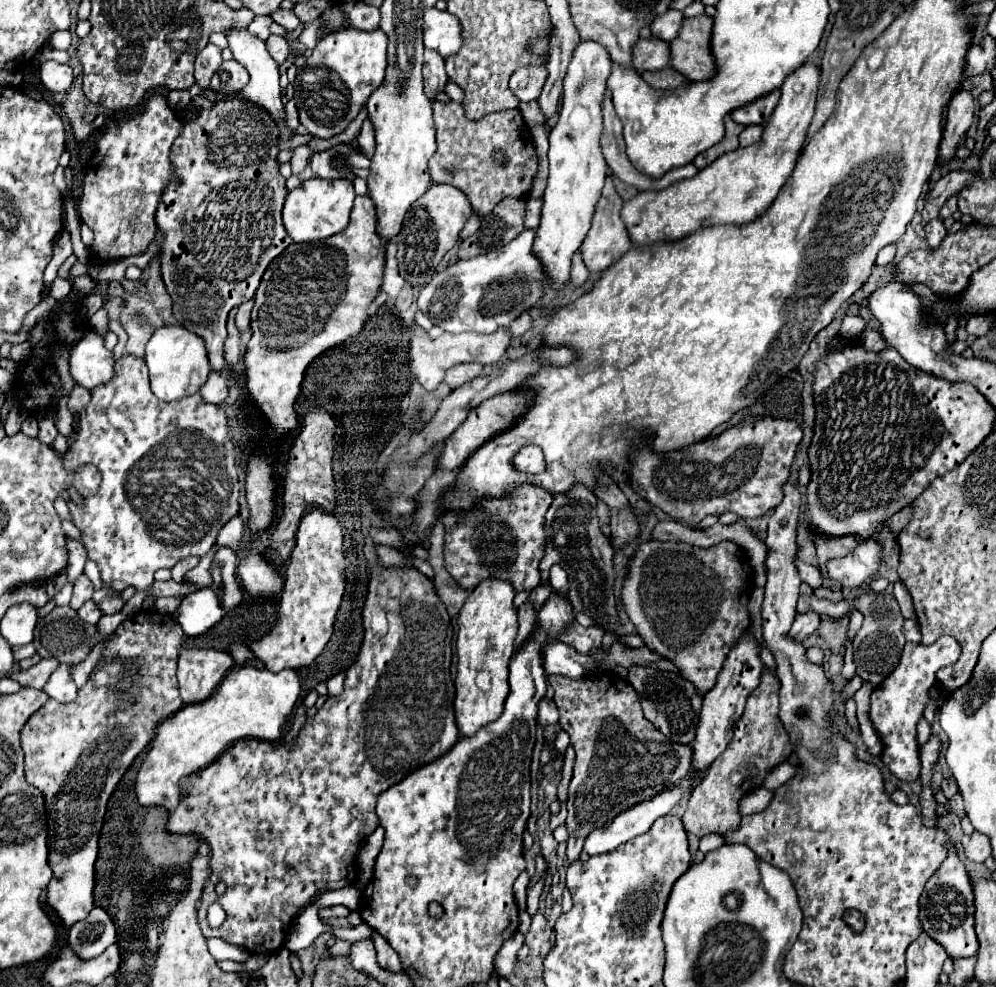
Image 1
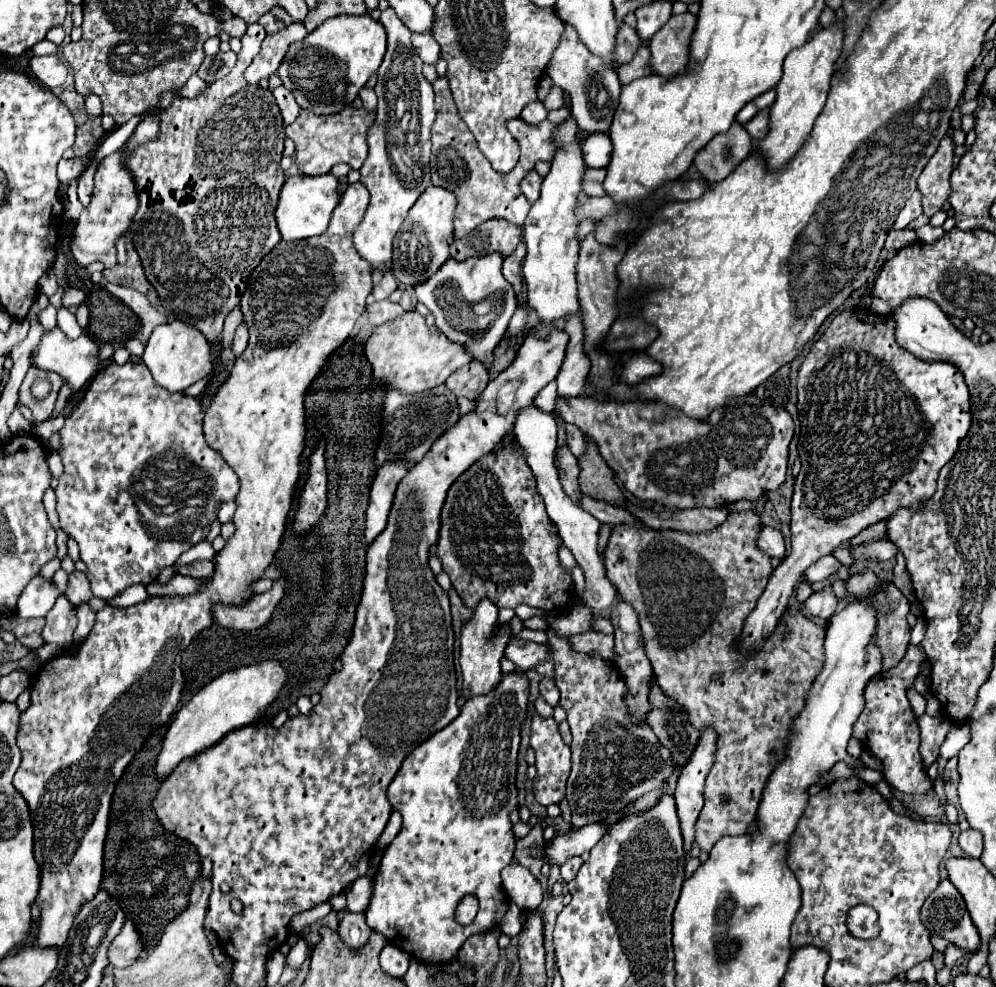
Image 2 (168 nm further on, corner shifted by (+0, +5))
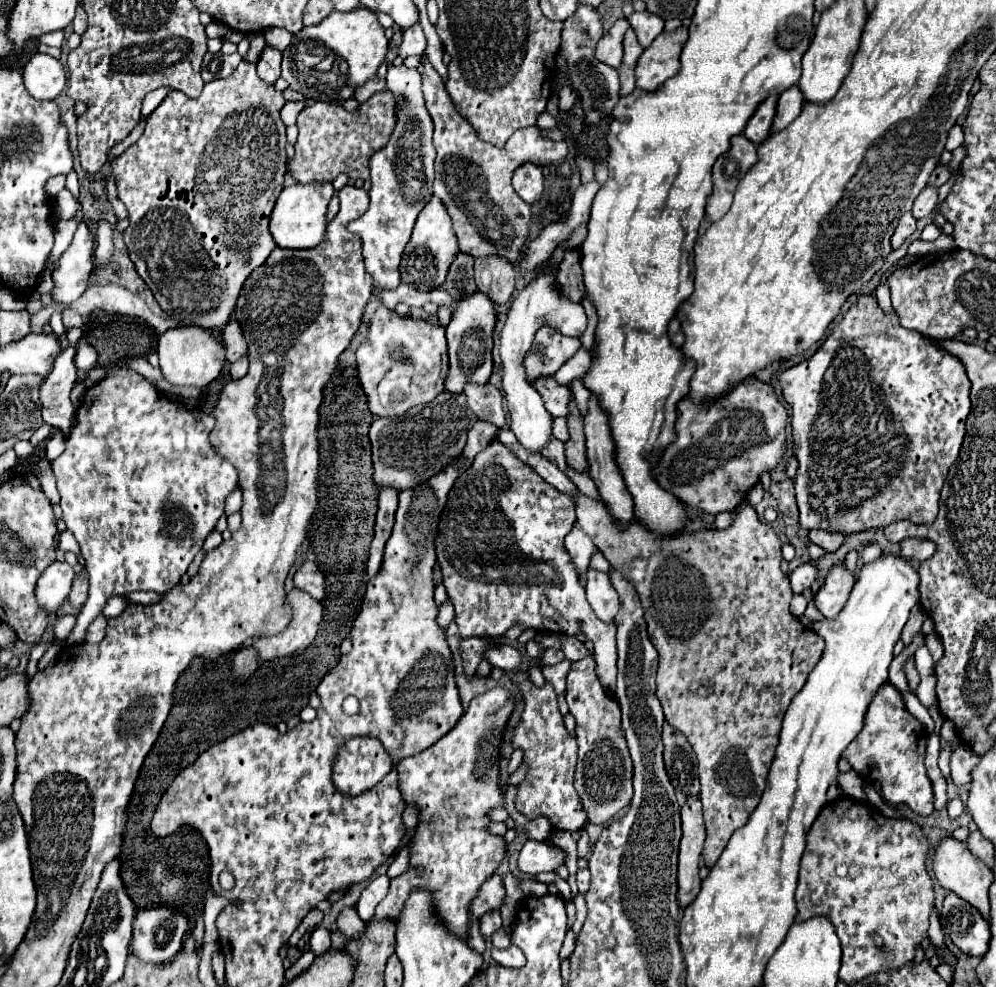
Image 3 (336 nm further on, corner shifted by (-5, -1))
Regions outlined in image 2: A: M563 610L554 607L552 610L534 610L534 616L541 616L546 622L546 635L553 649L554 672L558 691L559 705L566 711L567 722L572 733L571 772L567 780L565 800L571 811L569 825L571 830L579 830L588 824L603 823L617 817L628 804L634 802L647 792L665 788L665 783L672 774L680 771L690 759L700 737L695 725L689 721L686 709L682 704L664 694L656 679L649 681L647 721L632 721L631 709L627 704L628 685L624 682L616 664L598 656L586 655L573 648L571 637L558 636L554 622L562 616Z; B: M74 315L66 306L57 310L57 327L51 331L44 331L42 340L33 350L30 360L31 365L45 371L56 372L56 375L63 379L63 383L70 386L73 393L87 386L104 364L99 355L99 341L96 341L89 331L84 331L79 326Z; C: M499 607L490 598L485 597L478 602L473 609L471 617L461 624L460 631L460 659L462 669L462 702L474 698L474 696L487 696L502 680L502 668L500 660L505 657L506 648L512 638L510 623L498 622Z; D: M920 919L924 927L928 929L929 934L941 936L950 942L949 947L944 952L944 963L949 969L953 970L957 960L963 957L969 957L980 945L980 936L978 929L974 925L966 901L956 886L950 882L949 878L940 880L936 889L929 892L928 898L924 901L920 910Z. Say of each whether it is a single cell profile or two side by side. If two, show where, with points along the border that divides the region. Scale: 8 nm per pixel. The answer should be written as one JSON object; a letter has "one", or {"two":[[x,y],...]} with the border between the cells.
{"A":{"two":[[647,722],[655,736],[670,750],[674,761],[680,769]]},"B":{"two":[[57,326],[69,338],[74,338],[83,331]]},"C":"one","D":{"two":[[950,944],[953,943],[973,952]]}}

